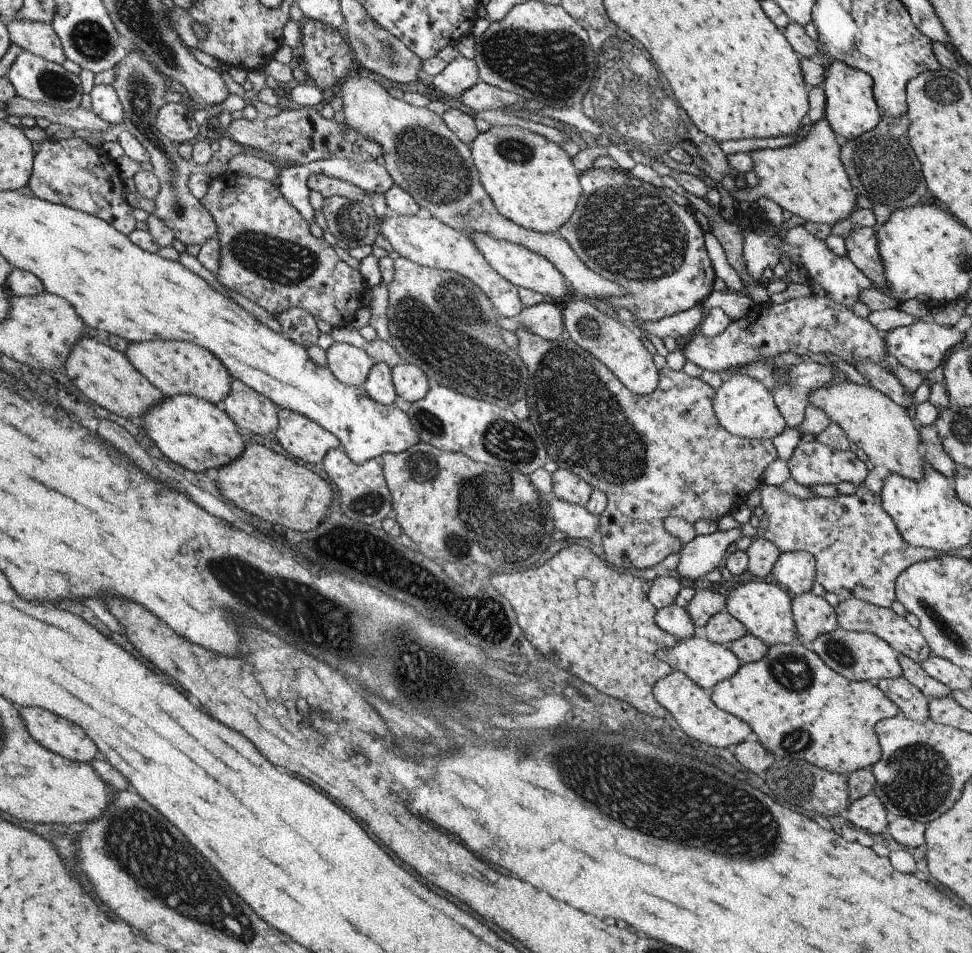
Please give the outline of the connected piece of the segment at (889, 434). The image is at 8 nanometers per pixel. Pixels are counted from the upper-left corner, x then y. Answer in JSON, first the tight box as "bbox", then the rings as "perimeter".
{"bbox":[809,380,926,480],"perimeter":[[[850,380],[832,383],[810,391],[809,404],[825,412],[846,433],[849,442],[865,452],[872,466],[885,466],[890,473],[901,474],[912,480],[923,477],[926,464],[919,430],[906,408],[872,385],[856,384]]]}

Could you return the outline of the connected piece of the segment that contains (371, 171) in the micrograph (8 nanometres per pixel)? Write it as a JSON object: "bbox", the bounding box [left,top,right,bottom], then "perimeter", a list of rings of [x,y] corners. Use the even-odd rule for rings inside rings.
{"bbox":[308,159,395,194],"perimeter":[[[324,159],[308,164],[311,174],[325,174],[356,185],[366,194],[386,194],[395,182],[386,170],[384,163],[378,161],[354,162],[350,159]]]}

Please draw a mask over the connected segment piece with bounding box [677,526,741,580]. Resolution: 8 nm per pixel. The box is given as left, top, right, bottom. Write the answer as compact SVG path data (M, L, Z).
M740 526L729 531L720 531L699 535L683 545L680 562L677 566L679 576L688 580L696 580L700 576L719 568L728 546L741 538Z

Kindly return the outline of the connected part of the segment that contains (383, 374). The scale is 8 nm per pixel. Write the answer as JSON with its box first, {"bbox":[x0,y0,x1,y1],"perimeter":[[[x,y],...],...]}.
{"bbox":[363,361,396,404],"perimeter":[[[375,361],[370,368],[368,378],[363,382],[365,391],[380,404],[394,404],[396,400],[396,391],[393,385],[391,367],[385,362]]]}

